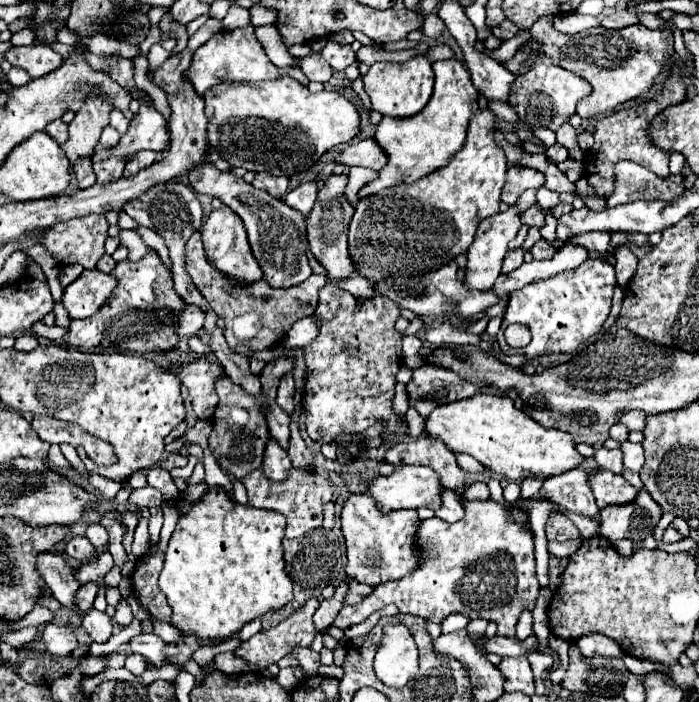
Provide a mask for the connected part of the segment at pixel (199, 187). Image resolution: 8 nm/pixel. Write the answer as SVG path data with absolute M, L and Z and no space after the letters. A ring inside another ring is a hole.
M202 164L200 168L190 170L188 178L196 192L220 198L242 218L244 228L248 232L248 242L252 246L252 254L262 268L266 282L272 288L296 286L312 274L312 268L308 266L306 258L306 218L298 210L292 210L278 198L272 198L266 190L258 190L242 178L236 178L232 172L218 172L212 164Z

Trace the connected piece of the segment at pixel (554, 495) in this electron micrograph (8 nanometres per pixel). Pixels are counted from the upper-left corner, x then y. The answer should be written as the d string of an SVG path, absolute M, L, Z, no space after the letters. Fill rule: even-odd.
M600 467L589 470L574 468L564 474L546 478L542 488L534 494L534 498L556 502L574 514L600 522L599 508L596 506L594 494L586 482L586 478L596 470L602 469Z

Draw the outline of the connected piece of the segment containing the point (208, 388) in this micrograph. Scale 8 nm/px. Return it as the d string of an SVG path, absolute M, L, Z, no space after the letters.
M198 358L192 364L186 366L174 366L168 368L170 372L176 372L182 384L188 388L188 394L192 398L192 408L198 418L212 418L216 410L216 380L226 378L222 366L218 362L210 362L206 358Z

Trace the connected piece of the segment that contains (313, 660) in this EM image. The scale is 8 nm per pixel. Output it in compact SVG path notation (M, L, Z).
M296 646L296 650L292 650L292 654L288 654L288 656L294 656L294 658L298 660L298 666L304 668L306 672L318 674L318 668L320 668L320 656L318 656L318 652L314 652L312 648Z

